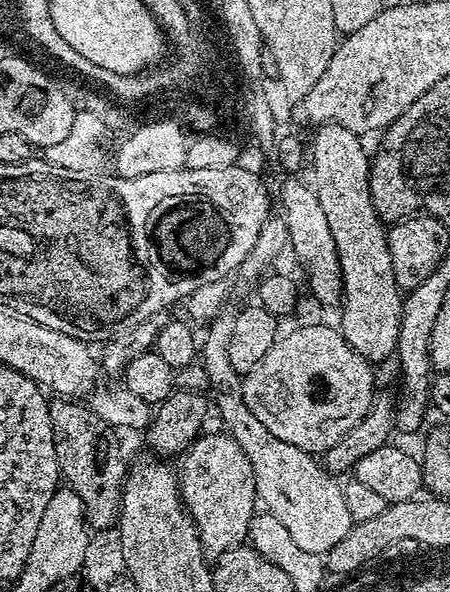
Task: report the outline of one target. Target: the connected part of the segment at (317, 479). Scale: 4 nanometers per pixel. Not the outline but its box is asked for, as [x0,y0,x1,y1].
[199,313,354,557]

